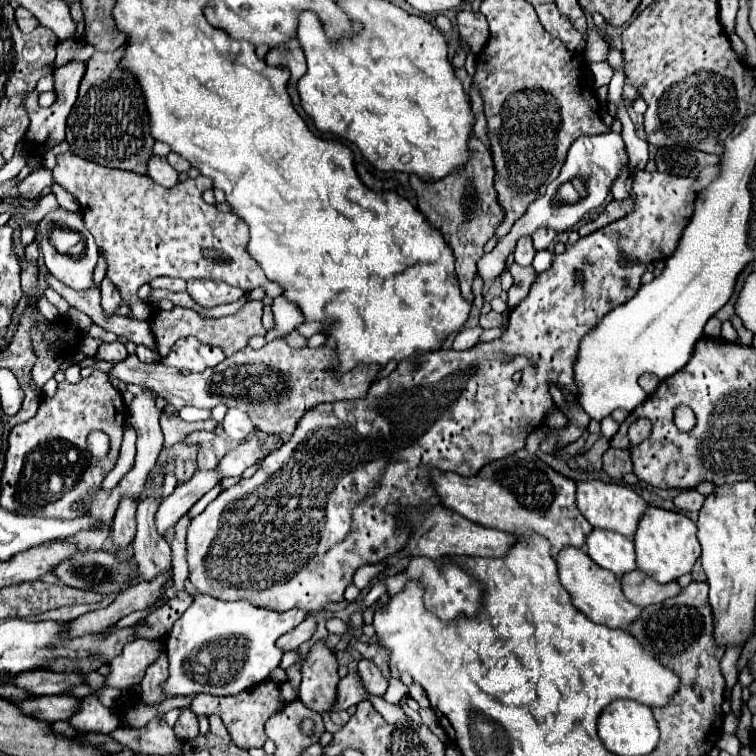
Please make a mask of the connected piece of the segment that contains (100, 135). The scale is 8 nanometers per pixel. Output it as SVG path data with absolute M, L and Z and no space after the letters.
M118 48L116 52L96 52L86 62L86 74L80 82L80 94L68 116L66 142L70 150L84 160L108 168L146 174L146 162L152 156L154 140L148 130L148 114L136 80L130 74L120 72L118 82L118 62L122 54L124 48Z

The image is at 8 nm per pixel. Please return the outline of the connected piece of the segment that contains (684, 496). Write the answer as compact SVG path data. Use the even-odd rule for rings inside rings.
M694 488L682 490L682 492L674 498L676 508L680 508L680 510L690 510L690 512L698 512L700 506L702 506L702 502L704 502L704 496L698 494Z

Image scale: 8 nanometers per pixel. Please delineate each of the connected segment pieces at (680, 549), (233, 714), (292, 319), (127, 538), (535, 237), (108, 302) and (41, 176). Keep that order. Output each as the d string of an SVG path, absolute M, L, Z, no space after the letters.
M648 506L648 510L646 510L646 514L642 514L640 526L634 534L636 566L660 584L672 582L678 576L688 574L700 556L700 542L698 542L696 532L698 532L698 528L688 516Z
M260 682L256 686L252 686L250 690L244 690L236 696L210 696L210 694L198 694L195 696L190 705L191 710L196 715L218 714L222 718L222 722L226 724L232 742L238 748L262 748L266 734L264 734L264 724L266 720L282 710L282 702L280 702L280 692L278 692L278 684L274 682Z
M282 296L274 298L274 302L272 302L272 312L274 312L276 326L274 326L270 332L266 332L266 336L264 336L266 342L270 342L270 340L274 340L274 338L280 338L282 334L292 332L298 324L304 322L300 310L298 310L298 308L292 308L292 306L288 304L288 300L284 300Z
M122 498L116 516L114 516L114 524L112 524L112 546L116 550L126 548L136 534L136 504L130 498Z
M540 228L532 234L532 242L534 242L534 250L546 250L550 246L550 242L554 240L556 232L554 230L548 230L548 228Z
M108 278L102 280L100 288L102 288L102 310L106 316L114 316L116 310L120 308L120 302L122 302L120 292L112 286L112 282Z
M42 168L38 172L32 172L26 180L22 180L18 184L18 194L20 194L20 198L32 200L32 198L40 196L42 190L48 188L48 186L52 186L52 184L54 184L52 182L52 172L46 170L46 168Z

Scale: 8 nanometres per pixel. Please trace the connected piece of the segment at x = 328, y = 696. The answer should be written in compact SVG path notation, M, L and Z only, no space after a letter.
M324 640L312 644L310 652L302 660L302 684L300 684L300 700L316 710L328 712L336 698L338 684L338 662L334 652L326 646Z

